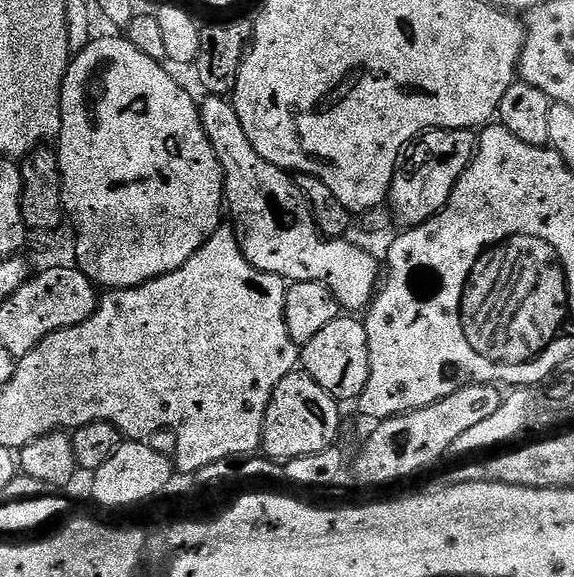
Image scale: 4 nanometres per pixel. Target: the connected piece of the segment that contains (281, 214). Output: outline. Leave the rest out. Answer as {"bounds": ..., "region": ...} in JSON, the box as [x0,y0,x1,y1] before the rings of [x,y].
{"bounds":[199,96,382,312],"region":[[[208,96],[205,99],[205,102],[199,103],[202,128],[214,148],[214,156],[218,156],[218,164],[224,173],[226,210],[227,213],[232,213],[230,222],[239,237],[246,260],[250,260],[254,268],[276,274],[289,283],[321,282],[326,284],[326,288],[334,292],[334,296],[345,311],[360,312],[371,306],[373,298],[378,293],[378,279],[382,274],[381,263],[379,266],[370,251],[348,242],[347,237],[324,237],[316,227],[308,201],[297,186],[297,179],[289,171],[262,160],[262,156],[254,152],[254,144],[250,144],[250,136],[246,136],[246,128],[242,128],[242,120],[238,120],[235,105],[224,96]]]}

